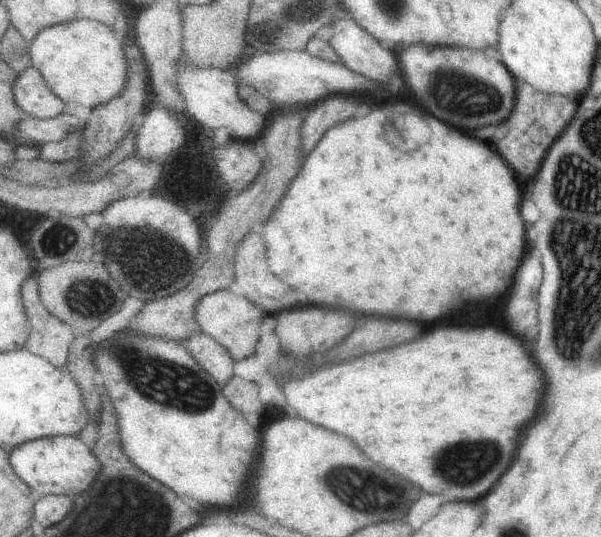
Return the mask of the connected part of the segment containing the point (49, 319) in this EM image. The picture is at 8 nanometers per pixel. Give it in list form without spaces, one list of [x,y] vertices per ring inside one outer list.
[[[38,275],[28,277],[24,281],[24,305],[28,309],[28,317],[32,321],[32,337],[28,341],[28,349],[32,353],[50,359],[60,369],[66,369],[70,363],[70,347],[74,343],[76,329],[70,327],[66,321],[58,319],[42,301],[40,295],[40,279]]]

